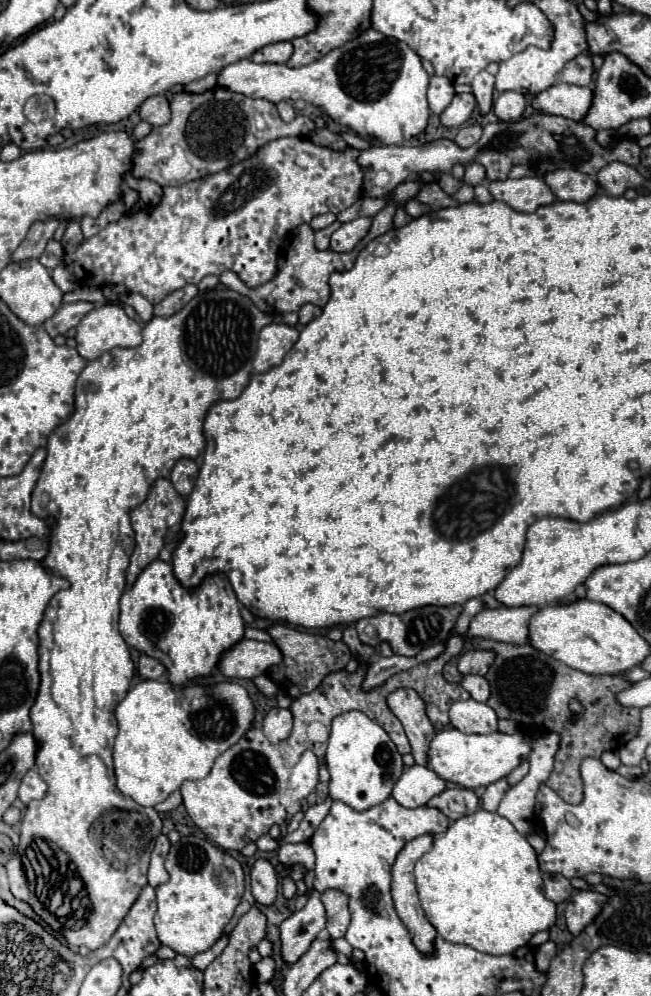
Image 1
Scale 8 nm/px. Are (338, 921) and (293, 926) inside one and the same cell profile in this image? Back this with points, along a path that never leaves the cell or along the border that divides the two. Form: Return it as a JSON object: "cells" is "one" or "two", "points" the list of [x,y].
{"cells":"two","points":[[321,892],[321,900],[324,904],[325,912],[327,915],[327,923],[325,926],[324,933]]}

